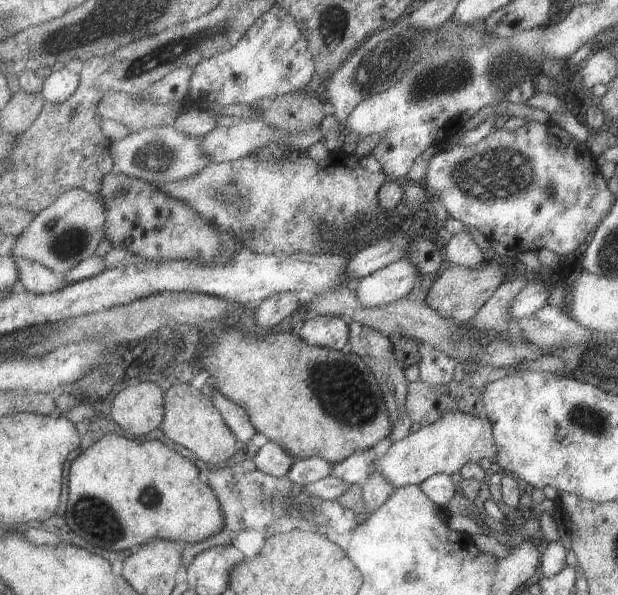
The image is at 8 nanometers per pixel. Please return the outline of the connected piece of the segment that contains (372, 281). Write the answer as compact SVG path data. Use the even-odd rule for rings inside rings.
M406 257L358 279L356 295L362 307L374 309L404 298L418 279L414 263Z

